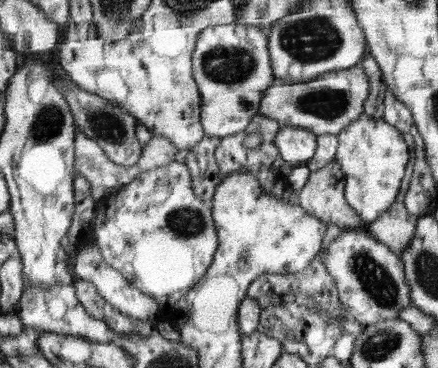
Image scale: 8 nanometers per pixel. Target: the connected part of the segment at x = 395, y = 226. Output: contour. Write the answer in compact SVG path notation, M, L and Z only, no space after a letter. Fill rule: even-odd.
M402 133L402 136L404 141L408 143L408 165L406 165L406 175L402 179L400 193L394 206L370 225L373 237L391 247L391 250L399 256L404 254L404 250L410 246L410 242L416 236L416 228L418 228L420 218L410 213L405 204L405 197L411 187L416 160L418 160L416 141L409 133Z

